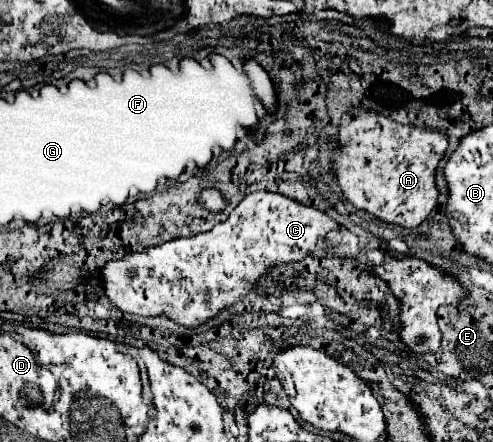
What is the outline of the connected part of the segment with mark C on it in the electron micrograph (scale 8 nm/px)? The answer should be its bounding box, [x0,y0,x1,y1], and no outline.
[103,191,359,327]

